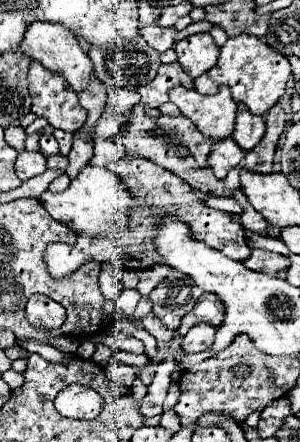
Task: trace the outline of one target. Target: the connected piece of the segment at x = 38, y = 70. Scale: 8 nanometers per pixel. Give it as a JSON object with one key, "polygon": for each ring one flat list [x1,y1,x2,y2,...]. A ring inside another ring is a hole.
{"polygon":[[29,57,29,61,27,83,33,99,31,111,37,113,37,117,45,117,55,129,77,131,87,119,87,111,79,105,78,94,73,93,65,79,53,75,35,59]]}

